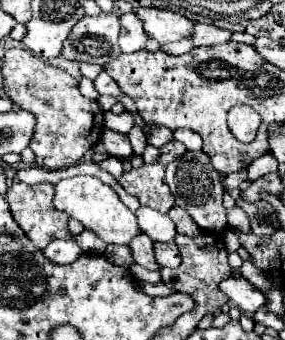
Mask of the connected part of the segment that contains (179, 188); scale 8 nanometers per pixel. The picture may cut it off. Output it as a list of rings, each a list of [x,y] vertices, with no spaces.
[[[185,151],[181,159],[173,161],[165,169],[167,185],[175,197],[175,205],[183,207],[191,219],[205,231],[225,231],[227,229],[227,211],[223,207],[225,187],[221,183],[221,175],[211,167],[205,151]]]

